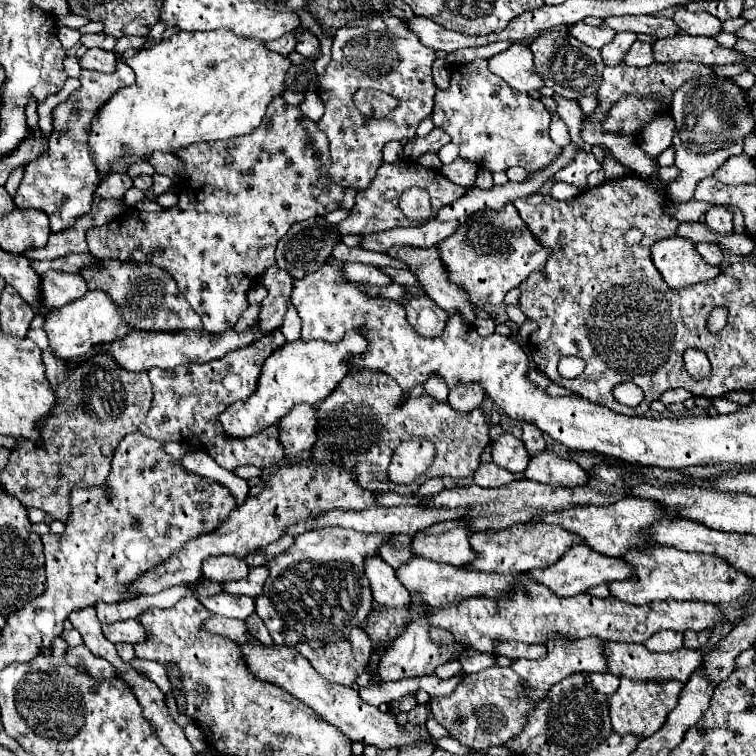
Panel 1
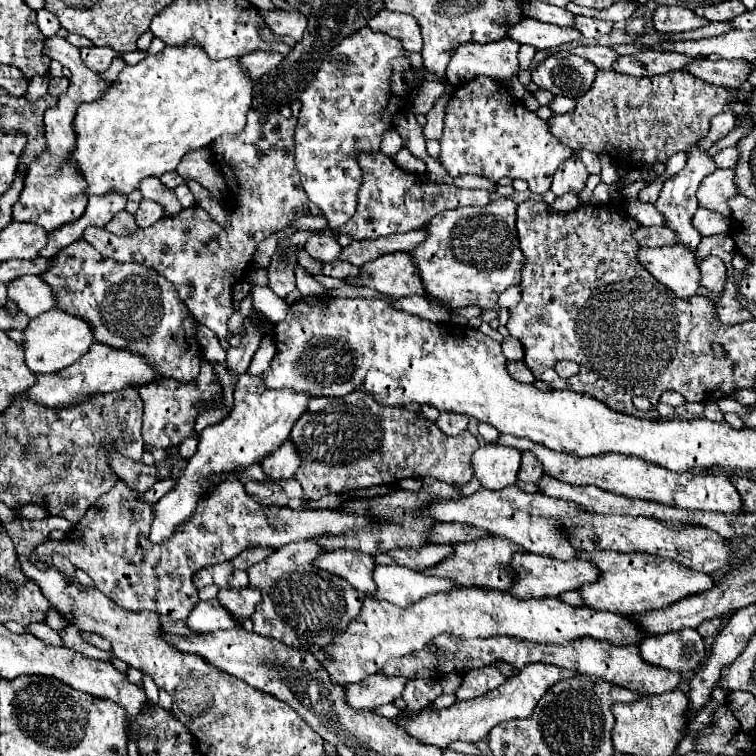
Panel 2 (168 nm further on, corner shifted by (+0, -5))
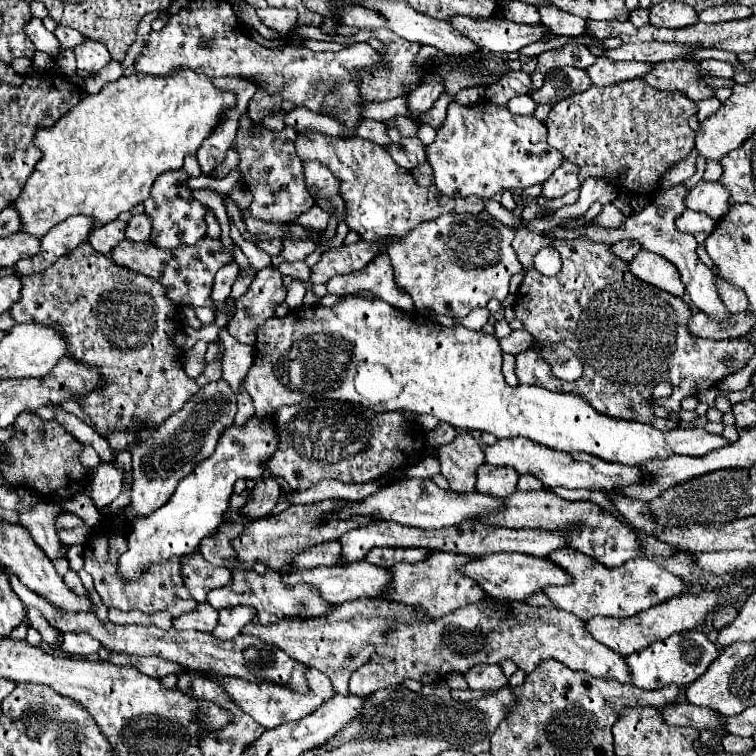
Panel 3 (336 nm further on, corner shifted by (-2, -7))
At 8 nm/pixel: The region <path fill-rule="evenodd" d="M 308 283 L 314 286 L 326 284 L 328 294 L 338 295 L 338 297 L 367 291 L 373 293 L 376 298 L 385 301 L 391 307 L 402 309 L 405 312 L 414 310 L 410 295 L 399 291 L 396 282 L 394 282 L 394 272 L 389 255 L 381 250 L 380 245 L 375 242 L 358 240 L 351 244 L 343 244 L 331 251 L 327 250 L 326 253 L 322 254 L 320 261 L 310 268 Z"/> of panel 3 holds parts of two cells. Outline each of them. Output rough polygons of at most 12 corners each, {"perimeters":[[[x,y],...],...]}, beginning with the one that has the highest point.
{"perimeters":[[[358,240],[322,254],[308,283],[366,267],[381,247]],[[384,250],[359,271],[332,277],[328,294],[367,291],[391,307],[414,310],[399,291]]]}

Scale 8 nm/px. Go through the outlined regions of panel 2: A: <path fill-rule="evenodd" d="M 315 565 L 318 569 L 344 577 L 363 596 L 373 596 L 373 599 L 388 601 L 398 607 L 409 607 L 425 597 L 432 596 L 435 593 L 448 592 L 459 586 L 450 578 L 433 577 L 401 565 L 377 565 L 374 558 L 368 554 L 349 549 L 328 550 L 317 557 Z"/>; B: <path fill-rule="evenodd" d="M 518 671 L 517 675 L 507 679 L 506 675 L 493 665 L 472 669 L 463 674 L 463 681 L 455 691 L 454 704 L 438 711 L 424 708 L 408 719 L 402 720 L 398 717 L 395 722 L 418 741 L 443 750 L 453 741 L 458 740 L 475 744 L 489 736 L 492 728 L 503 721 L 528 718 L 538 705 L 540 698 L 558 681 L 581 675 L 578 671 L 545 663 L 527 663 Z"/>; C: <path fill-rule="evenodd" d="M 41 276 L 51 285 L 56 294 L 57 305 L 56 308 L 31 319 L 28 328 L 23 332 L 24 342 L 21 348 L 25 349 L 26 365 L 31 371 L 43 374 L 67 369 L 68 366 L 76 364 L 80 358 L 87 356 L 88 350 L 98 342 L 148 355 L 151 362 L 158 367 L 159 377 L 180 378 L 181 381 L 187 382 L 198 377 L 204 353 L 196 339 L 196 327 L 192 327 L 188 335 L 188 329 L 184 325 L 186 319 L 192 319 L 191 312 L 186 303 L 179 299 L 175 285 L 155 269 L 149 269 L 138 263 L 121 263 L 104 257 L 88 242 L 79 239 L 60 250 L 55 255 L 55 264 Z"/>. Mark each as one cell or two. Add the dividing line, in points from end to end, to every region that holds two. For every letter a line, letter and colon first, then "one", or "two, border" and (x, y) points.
A: two, border (377, 565), (372, 573), (376, 587), (373, 596)
B: two, border (507, 679), (496, 688), (481, 696), (456, 702)
C: two, border (56, 308), (58, 307), (82, 316), (91, 327), (96, 341)

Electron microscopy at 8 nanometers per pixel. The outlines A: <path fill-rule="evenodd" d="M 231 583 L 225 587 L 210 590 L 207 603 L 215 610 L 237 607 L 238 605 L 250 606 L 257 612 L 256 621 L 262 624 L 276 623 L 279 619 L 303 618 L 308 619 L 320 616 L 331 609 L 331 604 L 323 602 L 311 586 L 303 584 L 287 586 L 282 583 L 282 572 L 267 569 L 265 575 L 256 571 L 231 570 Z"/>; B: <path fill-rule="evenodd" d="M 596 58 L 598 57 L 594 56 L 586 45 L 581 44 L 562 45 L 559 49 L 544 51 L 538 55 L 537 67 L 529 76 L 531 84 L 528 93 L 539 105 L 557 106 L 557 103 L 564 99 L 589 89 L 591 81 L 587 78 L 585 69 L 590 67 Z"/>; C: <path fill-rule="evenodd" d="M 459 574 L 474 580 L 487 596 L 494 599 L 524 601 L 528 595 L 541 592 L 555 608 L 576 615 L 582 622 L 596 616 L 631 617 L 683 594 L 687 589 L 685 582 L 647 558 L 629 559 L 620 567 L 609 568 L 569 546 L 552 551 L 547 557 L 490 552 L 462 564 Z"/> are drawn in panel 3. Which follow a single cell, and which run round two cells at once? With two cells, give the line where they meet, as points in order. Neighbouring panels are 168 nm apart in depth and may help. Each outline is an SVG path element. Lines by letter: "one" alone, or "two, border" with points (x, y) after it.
A: one
B: two, border (584, 69), (570, 65), (551, 69), (545, 75), (541, 86), (531, 94)
C: two, border (547, 557), (570, 578), (570, 581), (561, 585), (548, 584), (541, 592)

